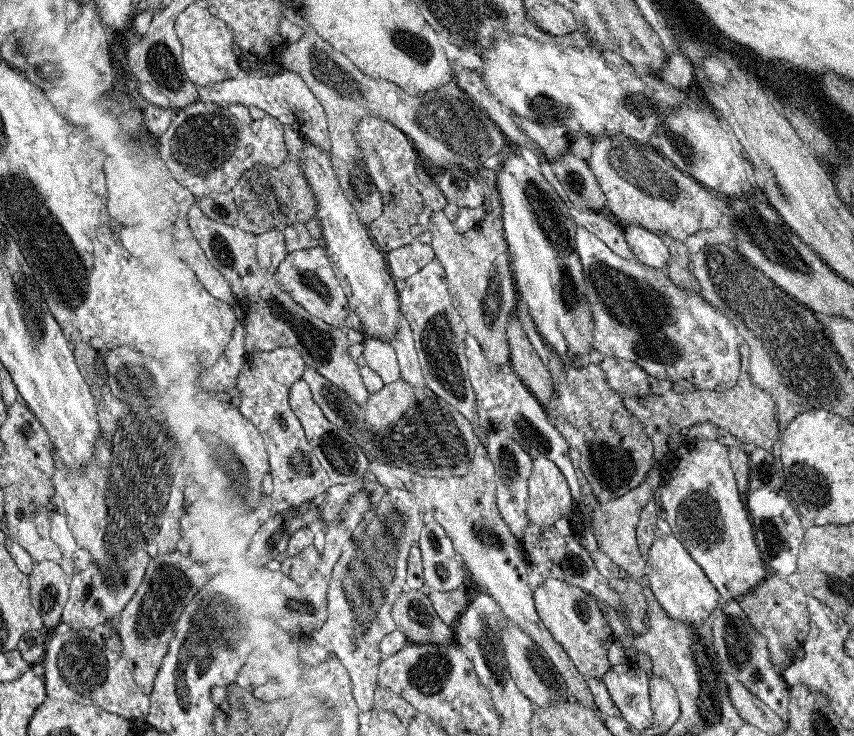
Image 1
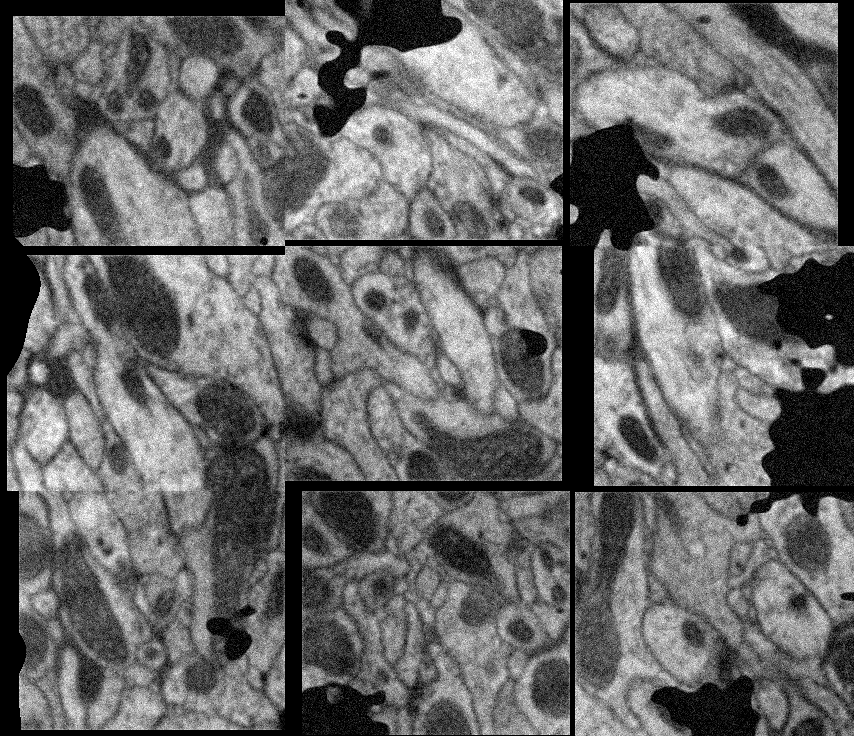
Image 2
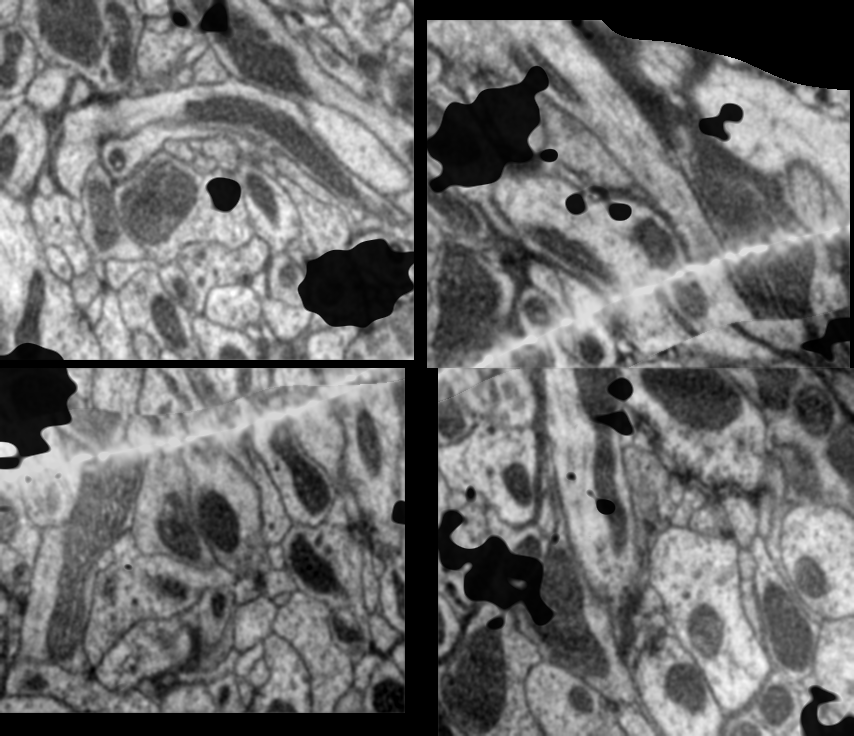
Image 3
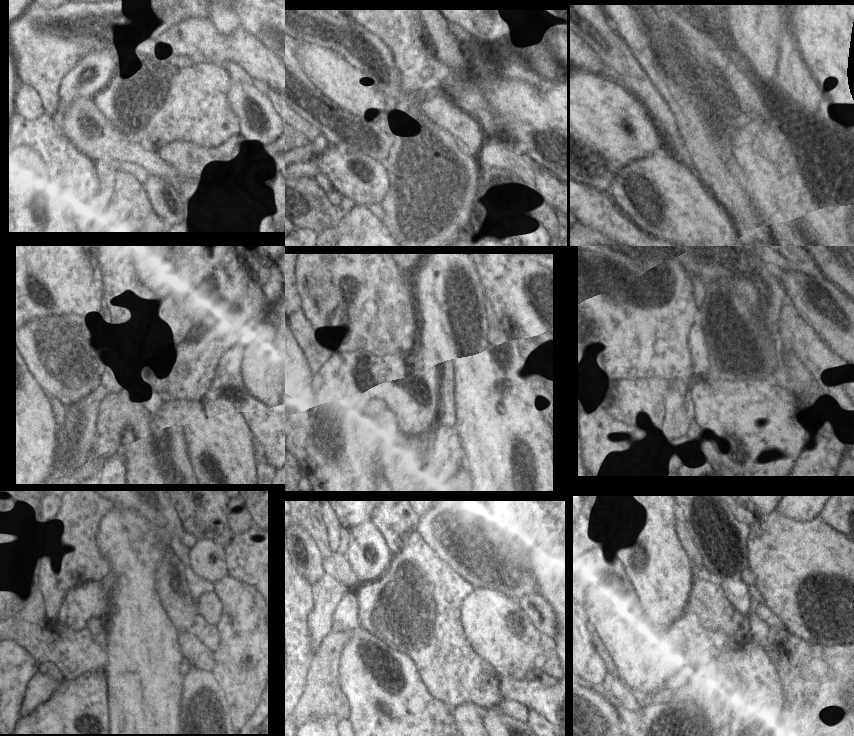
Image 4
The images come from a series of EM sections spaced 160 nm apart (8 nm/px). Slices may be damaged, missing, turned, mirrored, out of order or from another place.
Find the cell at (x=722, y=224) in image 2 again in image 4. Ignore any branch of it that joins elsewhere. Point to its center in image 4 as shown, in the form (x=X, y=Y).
(x=595, y=209)

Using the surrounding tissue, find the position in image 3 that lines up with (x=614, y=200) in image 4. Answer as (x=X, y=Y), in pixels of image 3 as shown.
(x=680, y=320)

